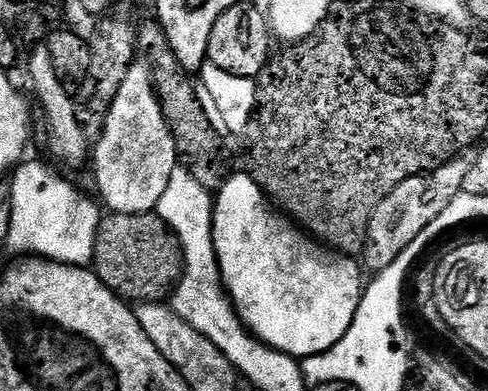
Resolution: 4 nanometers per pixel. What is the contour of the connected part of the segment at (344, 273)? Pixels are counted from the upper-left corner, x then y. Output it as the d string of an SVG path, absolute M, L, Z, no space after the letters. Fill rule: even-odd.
M241 171L227 176L213 201L215 250L222 270L222 281L234 308L246 328L269 348L295 358L327 352L338 346L348 326L352 326L352 318L356 318L364 291L363 269L355 257L323 246L301 227L291 223L281 211L276 210L249 171Z

